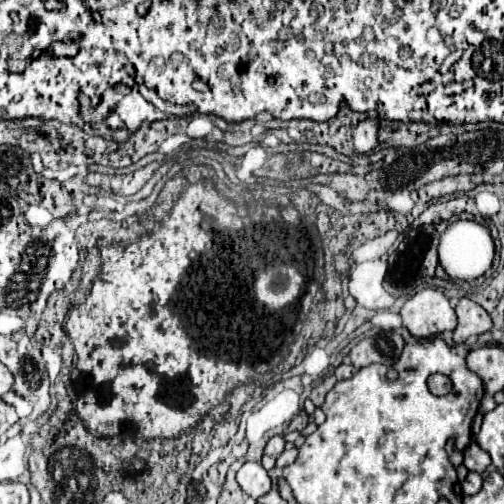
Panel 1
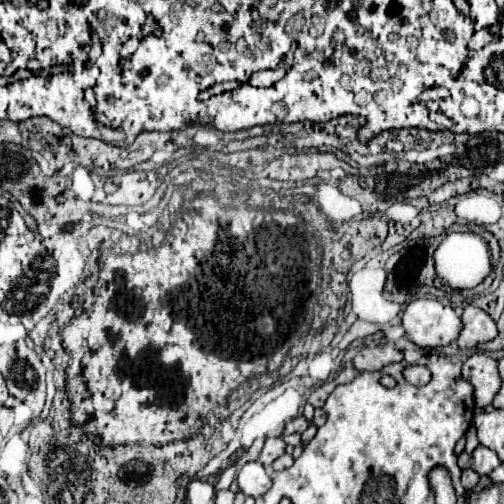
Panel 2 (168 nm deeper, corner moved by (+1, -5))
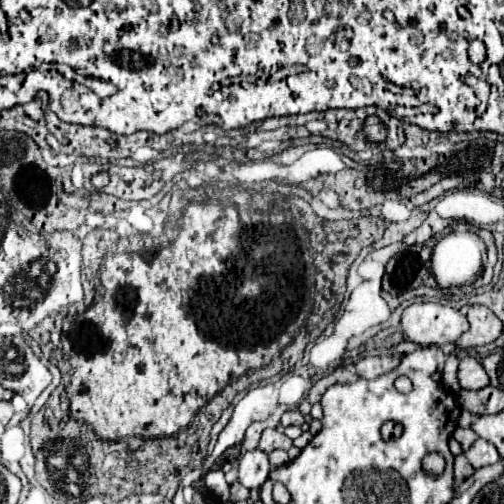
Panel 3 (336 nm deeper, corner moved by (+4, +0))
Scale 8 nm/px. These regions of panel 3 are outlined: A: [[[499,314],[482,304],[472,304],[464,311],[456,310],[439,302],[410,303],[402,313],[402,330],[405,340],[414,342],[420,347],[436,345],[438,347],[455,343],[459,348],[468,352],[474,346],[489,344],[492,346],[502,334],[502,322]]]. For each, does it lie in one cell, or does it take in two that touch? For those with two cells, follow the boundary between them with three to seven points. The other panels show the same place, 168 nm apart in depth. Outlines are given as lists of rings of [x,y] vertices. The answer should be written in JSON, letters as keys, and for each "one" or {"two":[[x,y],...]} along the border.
{"A":{"two":[[465,311],[469,327],[454,342]]}}

